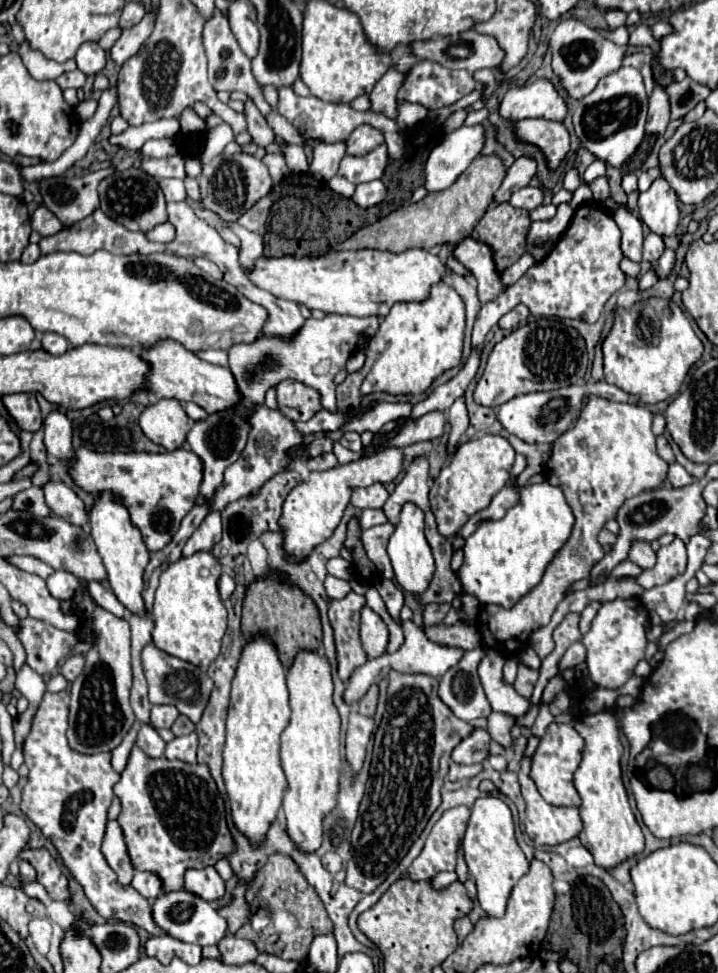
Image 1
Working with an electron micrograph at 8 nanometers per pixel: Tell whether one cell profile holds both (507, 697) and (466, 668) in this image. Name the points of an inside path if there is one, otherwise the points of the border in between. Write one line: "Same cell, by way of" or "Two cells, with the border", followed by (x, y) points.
Two cells, with the border (487, 649), (486, 655), (480, 660), (477, 673), (493, 711)

